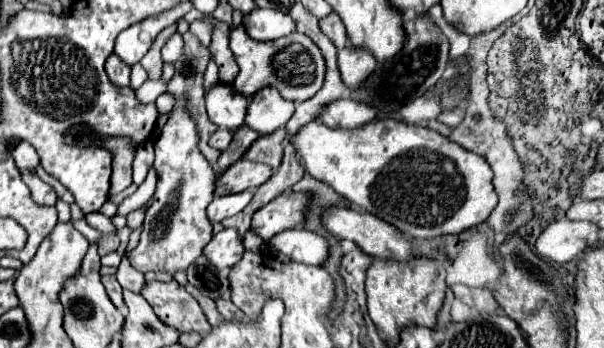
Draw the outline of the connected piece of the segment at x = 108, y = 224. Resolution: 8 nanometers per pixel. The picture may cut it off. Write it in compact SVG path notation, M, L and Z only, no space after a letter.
M100 212L86 214L86 222L88 222L94 230L98 230L100 234L114 234L114 232L116 232L116 228L114 228L112 220L110 220L110 218L106 218L106 216L104 216L104 214L100 214Z

